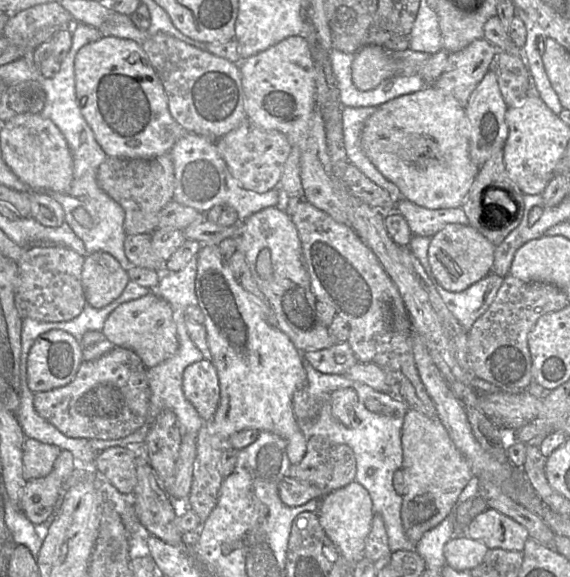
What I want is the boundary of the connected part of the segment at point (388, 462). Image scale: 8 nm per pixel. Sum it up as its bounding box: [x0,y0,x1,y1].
[298,351,417,552]

